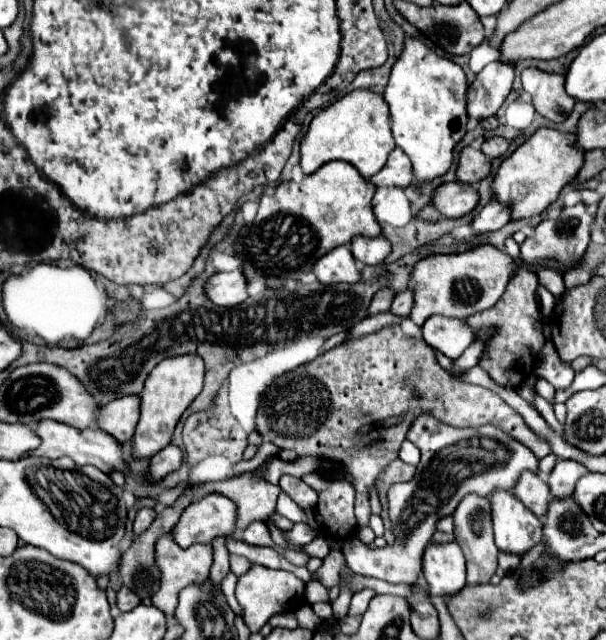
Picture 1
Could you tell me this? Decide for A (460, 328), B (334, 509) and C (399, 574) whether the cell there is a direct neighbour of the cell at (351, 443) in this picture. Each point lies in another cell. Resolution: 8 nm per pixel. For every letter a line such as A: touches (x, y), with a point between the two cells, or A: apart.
A: touches (427, 343)
B: touches (353, 505)
C: touches (474, 427)

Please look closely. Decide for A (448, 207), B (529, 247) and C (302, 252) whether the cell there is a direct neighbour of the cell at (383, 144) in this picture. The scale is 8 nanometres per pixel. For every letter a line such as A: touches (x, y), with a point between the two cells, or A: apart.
A: apart
B: apart
C: touches (340, 161)

